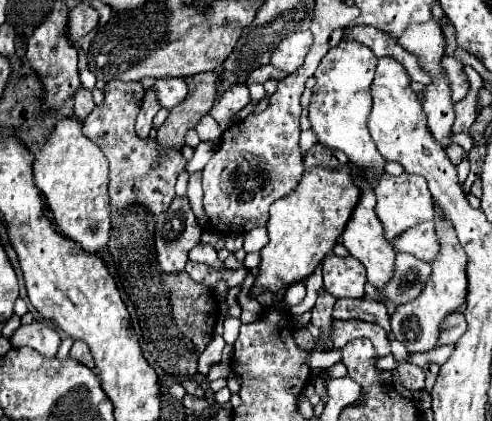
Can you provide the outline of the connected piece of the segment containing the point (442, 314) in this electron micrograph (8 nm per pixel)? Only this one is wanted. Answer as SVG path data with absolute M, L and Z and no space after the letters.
M439 213L435 217L437 223L437 235L439 235L439 243L441 243L441 253L437 257L437 261L431 265L433 273L427 279L427 285L423 289L423 293L419 295L419 299L397 307L397 311L393 313L391 319L391 329L393 329L393 337L397 341L401 341L409 353L427 353L431 349L435 349L437 341L439 341L439 333L441 333L441 323L455 313L467 299L467 275L465 275L465 253L463 249L459 249L459 245L455 245L455 233L451 233L451 225L443 225L443 221L439 221Z

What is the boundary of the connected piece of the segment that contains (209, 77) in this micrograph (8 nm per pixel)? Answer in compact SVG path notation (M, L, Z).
M207 71L185 79L189 85L189 93L183 103L179 103L175 109L171 109L165 123L157 129L157 141L161 149L183 147L185 133L199 123L203 115L207 115L213 107L213 101L217 97L219 87L219 73Z

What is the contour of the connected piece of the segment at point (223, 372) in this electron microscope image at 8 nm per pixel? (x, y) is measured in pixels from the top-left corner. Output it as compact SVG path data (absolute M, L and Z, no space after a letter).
M220 363L209 371L208 375L206 376L206 380L208 383L210 383L219 378L227 378L231 372L232 369L229 364Z

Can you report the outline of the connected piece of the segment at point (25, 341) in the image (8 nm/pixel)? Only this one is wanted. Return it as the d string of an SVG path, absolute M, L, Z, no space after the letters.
M33 321L29 325L21 325L13 335L11 335L11 345L19 347L19 345L29 345L33 349L37 349L39 353L53 357L59 349L59 333L39 321Z

